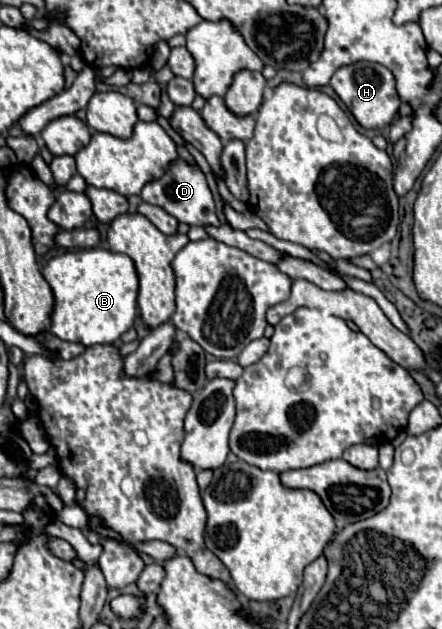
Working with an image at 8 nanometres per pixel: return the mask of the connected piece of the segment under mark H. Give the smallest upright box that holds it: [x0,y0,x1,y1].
[330,62,400,128]

